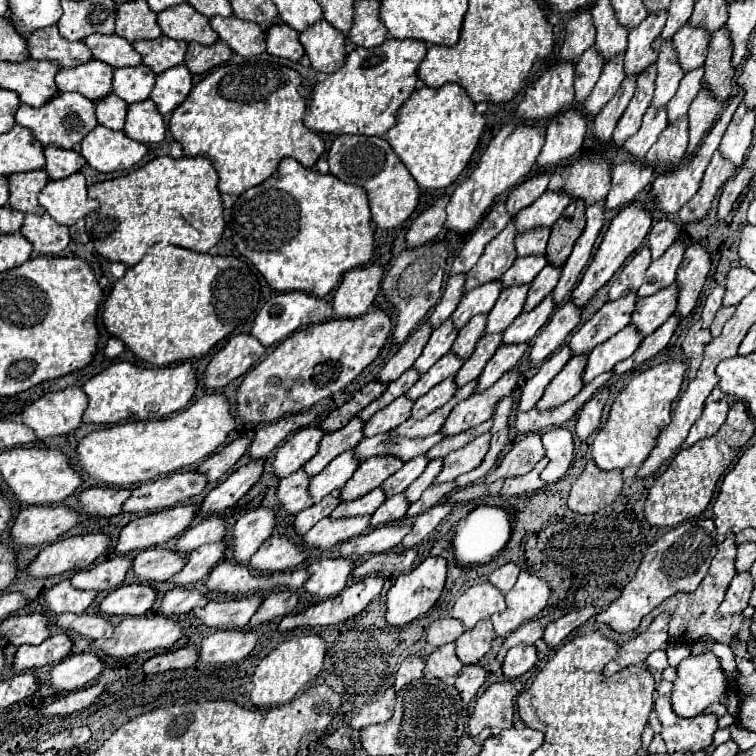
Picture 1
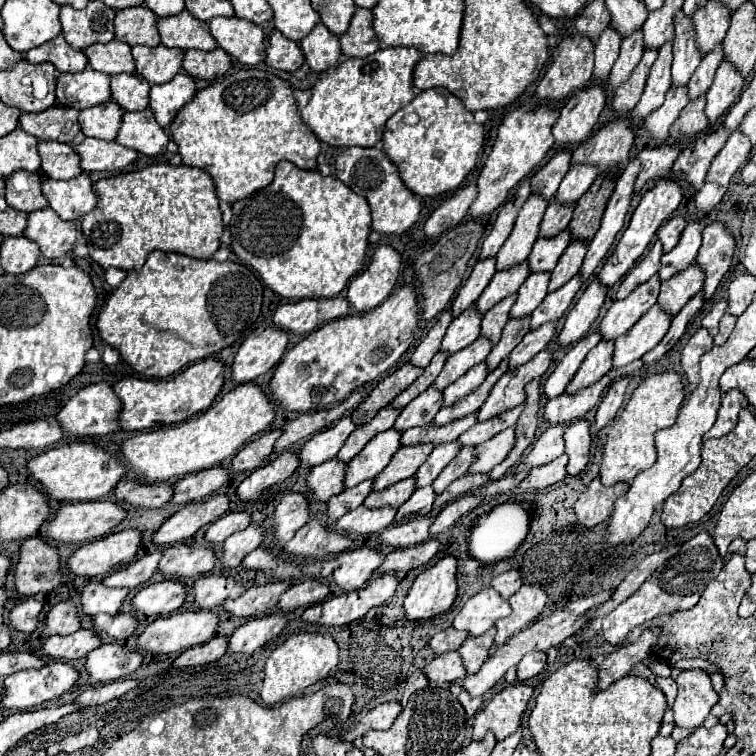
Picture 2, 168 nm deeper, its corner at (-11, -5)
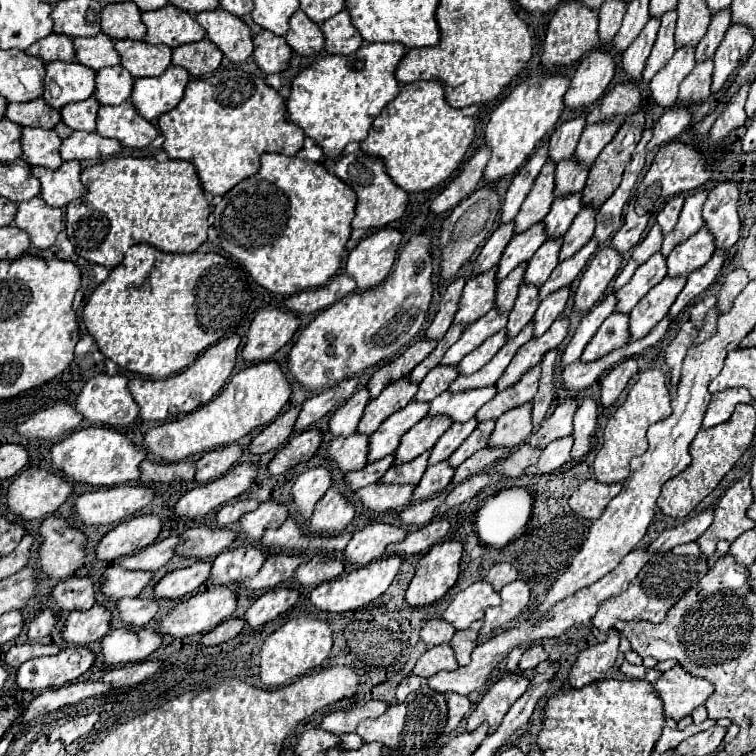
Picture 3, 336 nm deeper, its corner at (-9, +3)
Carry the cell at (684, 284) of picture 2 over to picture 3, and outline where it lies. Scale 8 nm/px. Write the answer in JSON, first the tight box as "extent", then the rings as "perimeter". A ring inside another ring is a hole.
{"extent":[667,227,715,277],"perimeter":[[[703,227],[691,239],[687,239],[681,245],[677,245],[673,249],[673,253],[669,253],[667,275],[673,275],[673,277],[685,275],[685,277],[689,277],[693,271],[701,269],[711,259],[713,251],[715,251],[713,237]]]}

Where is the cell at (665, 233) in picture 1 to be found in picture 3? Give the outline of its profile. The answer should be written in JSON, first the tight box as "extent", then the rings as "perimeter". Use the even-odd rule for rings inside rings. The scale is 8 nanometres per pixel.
{"extent":[657,195,683,233],"perimeter":[[[677,195],[677,197],[673,197],[671,201],[667,201],[667,205],[657,213],[657,223],[659,223],[659,227],[663,229],[663,233],[673,231],[677,219],[679,219],[681,207],[683,207],[683,197]]]}

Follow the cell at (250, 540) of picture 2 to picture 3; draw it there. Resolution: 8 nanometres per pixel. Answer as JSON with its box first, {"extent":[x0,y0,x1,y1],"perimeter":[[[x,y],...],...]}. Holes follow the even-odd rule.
{"extent":[239,501,287,545],"perimeter":[[[267,501],[267,503],[261,503],[255,511],[245,513],[239,519],[239,527],[241,527],[243,539],[253,545],[259,541],[259,537],[263,535],[265,529],[269,529],[269,527],[277,529],[277,527],[281,527],[281,523],[285,519],[287,519],[287,507]]]}

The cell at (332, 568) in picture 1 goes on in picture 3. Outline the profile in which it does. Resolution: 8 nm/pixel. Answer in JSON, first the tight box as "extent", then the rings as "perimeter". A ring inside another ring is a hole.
{"extent":[343,523,407,567],"perimeter":[[[373,523],[353,533],[343,555],[353,567],[363,567],[379,559],[389,543],[399,543],[405,537],[407,537],[407,529],[401,525]]]}

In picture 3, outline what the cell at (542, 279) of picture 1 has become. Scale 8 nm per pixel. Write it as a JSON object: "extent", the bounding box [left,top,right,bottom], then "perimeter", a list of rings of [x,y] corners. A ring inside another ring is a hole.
{"extent":[559,207,597,259],"perimeter":[[[583,207],[579,211],[579,215],[571,223],[569,231],[563,235],[559,259],[573,257],[585,243],[589,243],[589,239],[593,237],[593,229],[595,229],[595,213],[597,211],[591,209],[591,207]]]}

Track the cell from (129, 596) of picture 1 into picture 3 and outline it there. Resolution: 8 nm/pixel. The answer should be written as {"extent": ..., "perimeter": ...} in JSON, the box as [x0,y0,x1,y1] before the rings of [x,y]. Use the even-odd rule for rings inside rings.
{"extent":[153,561,211,599],"perimeter":[[[197,561],[185,569],[175,569],[167,573],[153,589],[155,599],[181,599],[187,593],[199,589],[207,577],[209,577],[211,563],[209,561]]]}

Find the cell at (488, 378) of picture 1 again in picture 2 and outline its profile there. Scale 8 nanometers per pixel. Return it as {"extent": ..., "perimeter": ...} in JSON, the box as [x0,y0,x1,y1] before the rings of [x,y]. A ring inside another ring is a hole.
{"extent":[509,323,555,367],"perimeter":[[[543,323],[541,327],[529,331],[523,341],[511,351],[509,355],[509,367],[517,367],[521,363],[527,363],[529,359],[533,359],[539,351],[543,351],[547,347],[547,343],[551,341],[551,337],[555,335],[555,323]]]}

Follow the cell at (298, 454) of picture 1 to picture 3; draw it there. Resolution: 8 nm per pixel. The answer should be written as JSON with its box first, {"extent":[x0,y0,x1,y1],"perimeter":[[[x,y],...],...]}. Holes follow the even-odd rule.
{"extent":[329,387,369,437],"perimeter":[[[363,387],[343,407],[339,407],[333,413],[333,417],[329,419],[331,437],[349,437],[349,435],[353,435],[367,403],[369,403],[369,393]]]}

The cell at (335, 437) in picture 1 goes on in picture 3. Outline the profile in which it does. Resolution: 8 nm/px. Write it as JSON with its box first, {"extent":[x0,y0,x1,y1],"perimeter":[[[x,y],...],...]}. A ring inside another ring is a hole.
{"extent":[357,377,417,435],"perimeter":[[[403,377],[401,381],[385,387],[379,397],[371,399],[369,405],[365,407],[365,413],[357,425],[357,433],[361,435],[371,435],[377,431],[377,427],[393,413],[403,409],[413,395],[417,393],[417,385],[409,381],[409,377]]]}

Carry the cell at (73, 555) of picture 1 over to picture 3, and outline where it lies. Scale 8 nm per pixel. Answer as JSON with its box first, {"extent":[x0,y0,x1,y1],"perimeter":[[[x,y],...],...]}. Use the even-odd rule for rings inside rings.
{"extent":[95,515,161,561],"perimeter":[[[139,515],[127,519],[113,527],[95,545],[95,561],[115,561],[125,555],[139,553],[151,545],[161,531],[161,521],[157,515]]]}

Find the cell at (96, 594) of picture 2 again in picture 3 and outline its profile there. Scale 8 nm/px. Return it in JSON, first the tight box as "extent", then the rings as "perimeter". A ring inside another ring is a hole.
{"extent":[99,565,151,601],"perimeter":[[[109,565],[109,569],[101,575],[99,591],[111,601],[123,597],[137,597],[151,577],[151,571],[125,571],[119,565]]]}

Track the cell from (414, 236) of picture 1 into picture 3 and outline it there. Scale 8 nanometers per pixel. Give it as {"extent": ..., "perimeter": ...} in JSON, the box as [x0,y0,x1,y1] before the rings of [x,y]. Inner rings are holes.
{"extent":[431,147,491,215],"perimeter":[[[481,147],[479,151],[475,151],[475,155],[465,163],[463,171],[443,189],[441,195],[437,195],[431,201],[431,211],[435,215],[443,215],[445,211],[453,209],[457,203],[461,203],[465,197],[469,197],[479,187],[489,155],[491,153],[487,147]]]}

